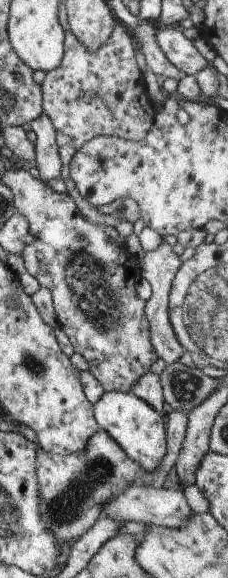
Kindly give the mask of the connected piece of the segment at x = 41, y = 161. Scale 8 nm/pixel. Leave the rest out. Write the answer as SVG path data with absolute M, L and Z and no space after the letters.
M43 113L29 124L35 134L33 167L37 168L37 178L46 185L51 179L60 177L55 133L49 119Z

